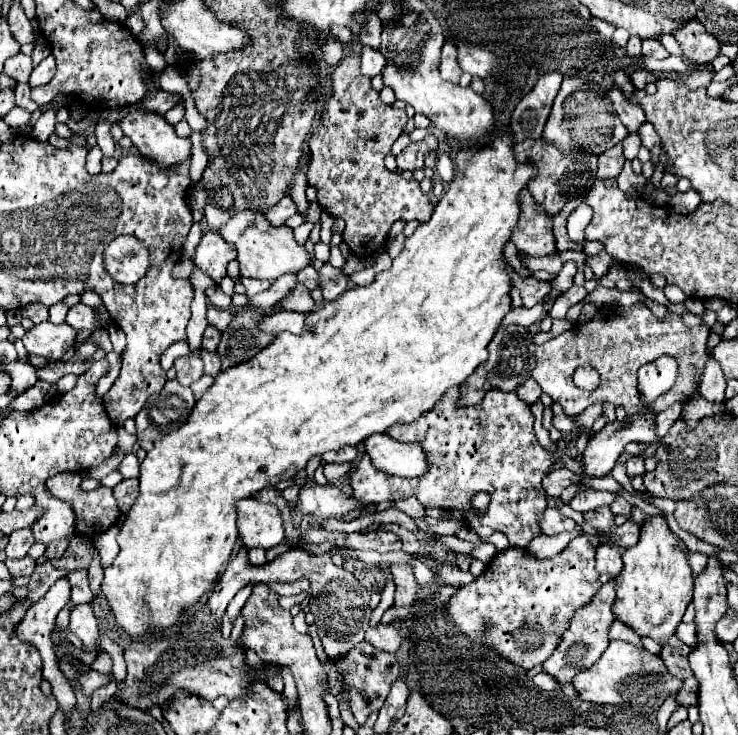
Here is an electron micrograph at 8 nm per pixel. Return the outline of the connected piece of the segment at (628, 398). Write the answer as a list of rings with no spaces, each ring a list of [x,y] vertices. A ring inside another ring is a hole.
[[[633,304],[629,308],[603,306],[589,322],[575,324],[571,330],[535,345],[536,366],[531,378],[539,382],[545,394],[563,406],[567,416],[577,416],[595,402],[611,402],[615,408],[621,406],[629,416],[633,416],[647,412],[647,406],[639,400],[637,370],[659,356],[671,356],[679,364],[679,374],[673,388],[665,392],[659,402],[653,402],[653,414],[659,414],[677,402],[691,400],[691,396],[699,392],[699,382],[709,358],[709,332],[711,328],[703,322],[695,328],[685,326],[679,314],[667,314],[659,320],[645,304]],[[581,364],[591,364],[599,372],[601,384],[595,392],[575,388],[573,372]]]

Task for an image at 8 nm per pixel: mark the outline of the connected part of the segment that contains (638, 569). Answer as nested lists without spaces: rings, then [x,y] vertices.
[[[647,516],[641,526],[639,542],[623,552],[623,570],[615,576],[617,598],[613,614],[639,636],[663,644],[671,634],[675,634],[677,624],[691,602],[691,586],[693,574],[685,556],[685,544],[681,544],[681,540],[669,530],[663,516]]]

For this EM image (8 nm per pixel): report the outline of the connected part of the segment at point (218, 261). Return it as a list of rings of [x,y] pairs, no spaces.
[[[207,232],[197,246],[195,266],[199,266],[215,284],[219,284],[225,278],[227,264],[235,258],[237,252],[233,246],[229,246],[217,232]]]

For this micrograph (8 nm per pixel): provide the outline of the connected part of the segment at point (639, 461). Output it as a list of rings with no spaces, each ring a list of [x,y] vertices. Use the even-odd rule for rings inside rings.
[[[633,456],[627,460],[627,476],[633,478],[633,476],[639,476],[639,474],[645,474],[645,468],[643,468],[643,456]]]

